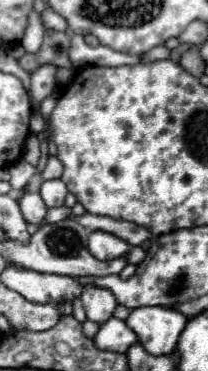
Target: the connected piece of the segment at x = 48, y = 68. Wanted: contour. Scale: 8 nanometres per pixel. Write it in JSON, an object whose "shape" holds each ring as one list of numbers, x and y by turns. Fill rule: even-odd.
{"shape":[[41,65,37,71,31,73,31,89,29,89,29,97,31,97,31,105,37,111,41,101,49,95,53,95,57,91,57,69,55,65]]}

